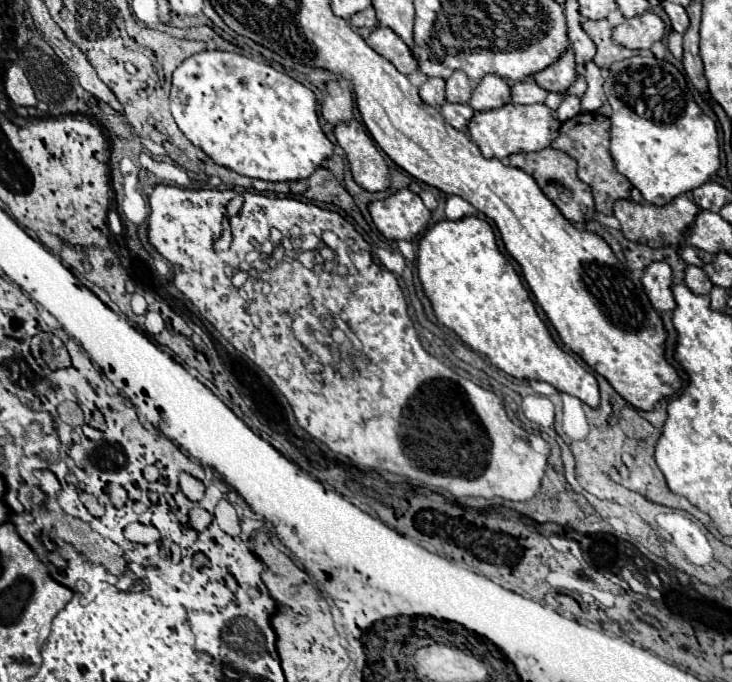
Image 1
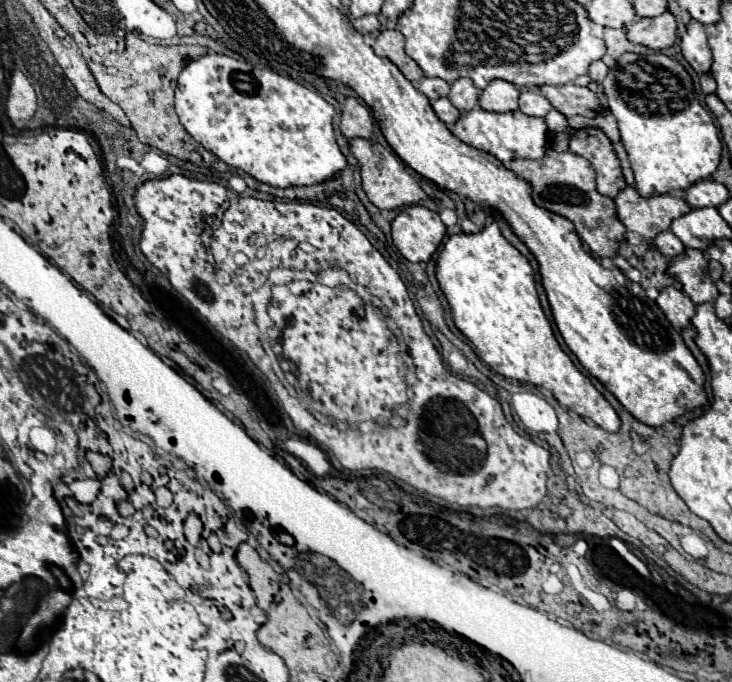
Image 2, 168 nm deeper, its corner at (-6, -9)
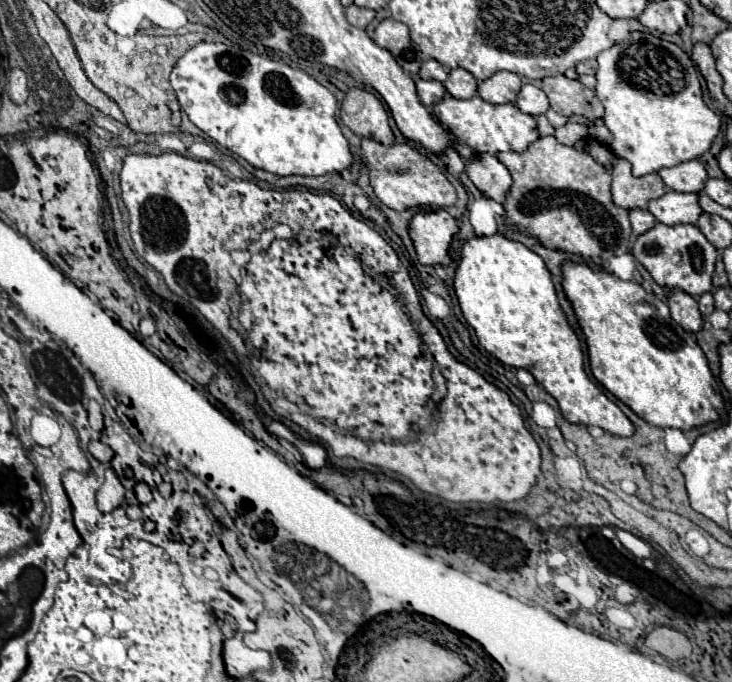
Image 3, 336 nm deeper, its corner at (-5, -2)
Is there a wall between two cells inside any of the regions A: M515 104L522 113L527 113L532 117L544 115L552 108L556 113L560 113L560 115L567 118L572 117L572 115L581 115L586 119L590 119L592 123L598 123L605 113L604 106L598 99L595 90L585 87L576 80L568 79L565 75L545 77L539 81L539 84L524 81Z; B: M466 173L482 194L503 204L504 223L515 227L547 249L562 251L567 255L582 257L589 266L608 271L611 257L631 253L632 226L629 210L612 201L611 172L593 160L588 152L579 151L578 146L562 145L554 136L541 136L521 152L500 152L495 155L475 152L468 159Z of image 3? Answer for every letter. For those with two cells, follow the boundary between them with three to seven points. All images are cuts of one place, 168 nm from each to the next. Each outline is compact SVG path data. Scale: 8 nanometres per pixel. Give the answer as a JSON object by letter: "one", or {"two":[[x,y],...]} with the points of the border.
{"A":{"two":[[539,83],[541,90],[548,99],[550,108]]},"B":{"two":[[495,155],[505,166],[511,177],[511,183],[503,196],[503,203]]}}

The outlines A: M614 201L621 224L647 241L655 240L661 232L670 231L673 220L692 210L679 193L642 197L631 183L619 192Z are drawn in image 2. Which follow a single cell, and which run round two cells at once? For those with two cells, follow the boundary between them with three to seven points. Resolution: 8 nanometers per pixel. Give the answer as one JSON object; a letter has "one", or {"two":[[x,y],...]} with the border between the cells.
{"A":"one"}

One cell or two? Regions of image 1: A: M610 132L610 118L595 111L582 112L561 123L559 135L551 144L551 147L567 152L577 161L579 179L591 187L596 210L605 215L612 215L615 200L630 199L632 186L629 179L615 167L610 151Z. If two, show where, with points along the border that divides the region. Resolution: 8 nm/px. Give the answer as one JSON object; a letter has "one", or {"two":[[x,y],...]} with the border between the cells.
{"A":"one"}

